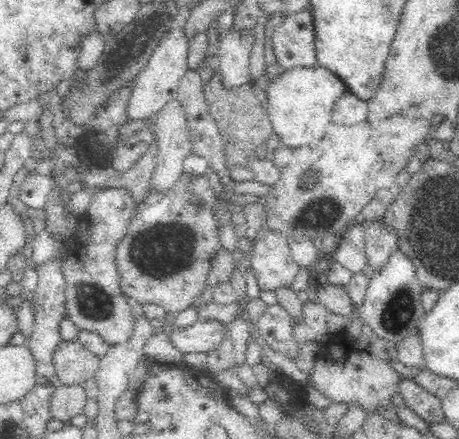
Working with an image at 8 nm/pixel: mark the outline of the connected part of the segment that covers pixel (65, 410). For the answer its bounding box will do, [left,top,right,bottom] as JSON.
[52,384,89,423]

